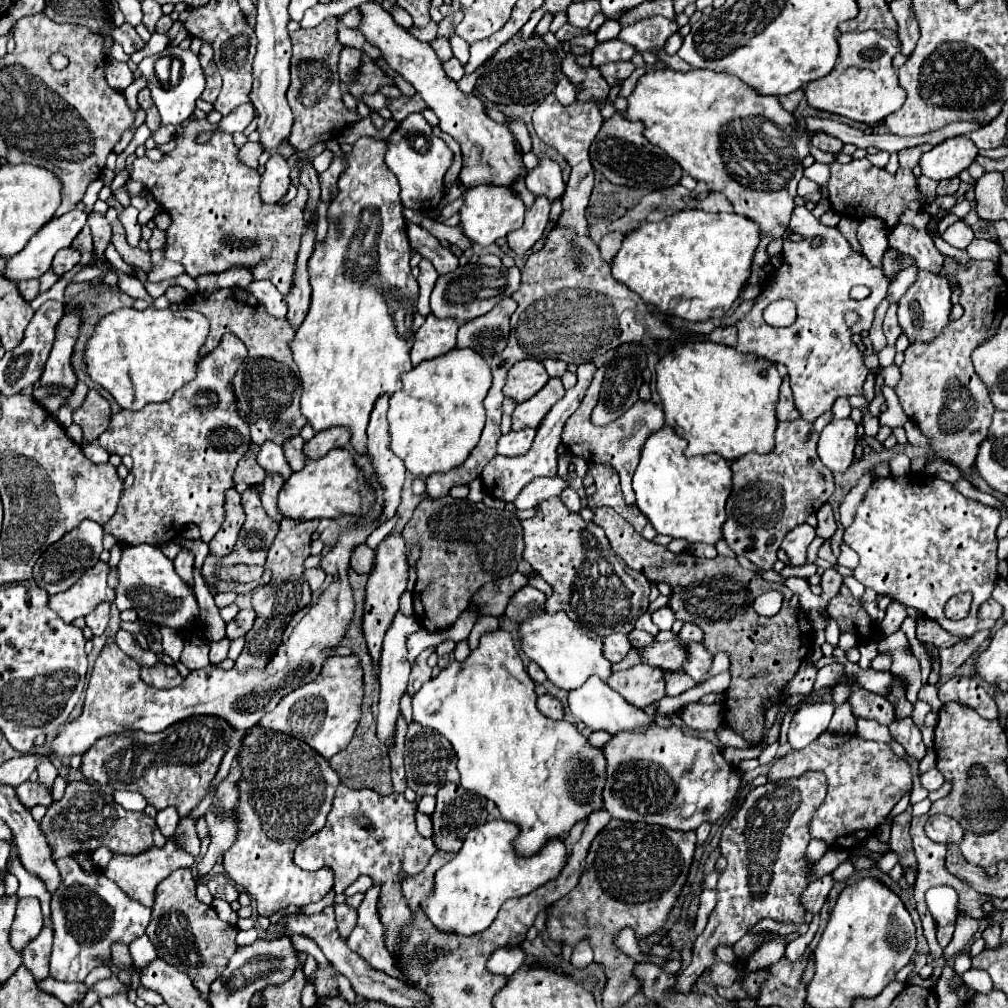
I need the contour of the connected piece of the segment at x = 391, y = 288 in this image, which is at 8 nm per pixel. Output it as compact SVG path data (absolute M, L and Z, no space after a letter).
M361 137L353 143L349 155L345 153L345 171L339 175L339 193L327 209L329 231L325 241L315 243L309 259L309 279L313 287L311 309L305 323L295 333L291 343L293 359L303 379L301 411L315 431L335 425L345 425L353 431L351 443L357 453L367 451L367 421L373 403L383 393L401 389L399 375L409 371L409 343L425 317L417 311L419 285L411 277L411 245L407 237L407 219L403 217L403 201L399 197L399 183L385 165L383 157L387 143L379 139Z

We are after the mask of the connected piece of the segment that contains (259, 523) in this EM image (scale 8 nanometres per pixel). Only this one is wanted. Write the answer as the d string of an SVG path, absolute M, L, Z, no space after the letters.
M249 487L249 489L241 495L241 505L243 505L243 509L245 509L247 519L245 519L245 523L243 523L243 527L241 527L241 531L239 531L239 537L237 537L237 543L235 543L233 551L231 551L229 555L225 555L225 557L207 555L207 557L205 557L205 563L201 565L201 575L203 575L205 583L209 583L217 593L221 593L221 591L233 591L233 593L237 593L237 595L247 595L247 593L253 593L255 589L263 587L263 585L269 583L269 579L271 579L271 571L269 571L269 569L265 569L265 573L263 573L263 577L261 577L259 581L251 581L251 583L223 583L223 581L219 581L217 577L213 577L213 569L215 569L217 565L233 565L233 563L265 565L267 551L269 551L269 547L271 547L271 543L273 543L277 531L279 531L279 525L275 525L269 517L265 517L265 511L263 511L263 507L261 507L259 493L257 493L255 487Z

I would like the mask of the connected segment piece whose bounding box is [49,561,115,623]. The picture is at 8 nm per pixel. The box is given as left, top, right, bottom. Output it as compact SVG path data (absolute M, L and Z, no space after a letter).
M99 561L89 571L85 571L85 575L81 575L81 579L73 587L57 595L51 595L49 607L57 609L61 619L71 623L77 617L89 615L99 603L103 601L111 603L115 597L115 589L107 585L109 571L111 571L109 563Z

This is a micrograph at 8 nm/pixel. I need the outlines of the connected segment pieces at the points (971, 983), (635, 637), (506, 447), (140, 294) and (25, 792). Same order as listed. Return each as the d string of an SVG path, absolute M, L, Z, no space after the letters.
M971 968L962 975L965 985L978 993L989 993L993 989L993 983L985 970Z
M633 629L633 631L627 635L627 639L631 641L633 647L647 647L647 645L653 641L653 635L649 635L649 633L645 633L645 631L639 631L639 629Z
M521 429L521 431L511 431L507 435L501 435L497 451L507 457L517 457L525 455L537 435L537 429Z
M115 270L119 276L119 287L121 290L134 299L143 299L150 305L153 305L154 298L152 298L144 288L143 283L136 277L130 277L120 270Z
M25 781L25 783L21 783L17 789L17 797L21 799L21 801L25 801L27 805L29 805L29 809L33 807L33 805L45 805L45 807L49 807L51 805L51 793L43 787L43 783L39 783L39 781L35 781L35 783L31 783L31 781Z

